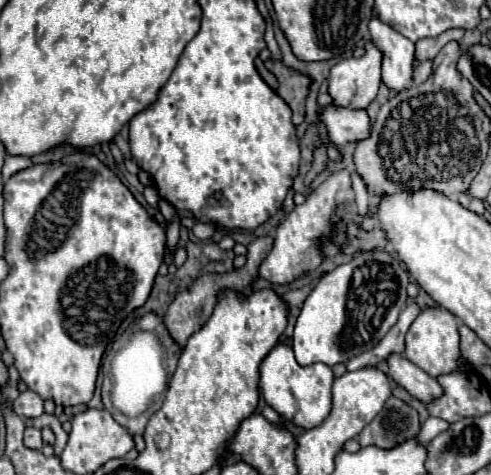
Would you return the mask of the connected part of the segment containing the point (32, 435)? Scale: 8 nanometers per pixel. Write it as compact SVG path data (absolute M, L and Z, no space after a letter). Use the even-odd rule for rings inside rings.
M27 428L25 430L25 446L27 448L35 448L35 450L41 450L43 448L41 430L39 428Z

